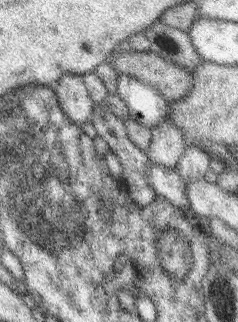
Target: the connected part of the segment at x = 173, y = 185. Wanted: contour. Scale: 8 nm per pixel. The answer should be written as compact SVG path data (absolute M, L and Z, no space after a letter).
M151 163L148 182L158 196L171 202L184 213L189 211L190 203L188 195L185 193L185 179L179 175L176 169L167 169Z

